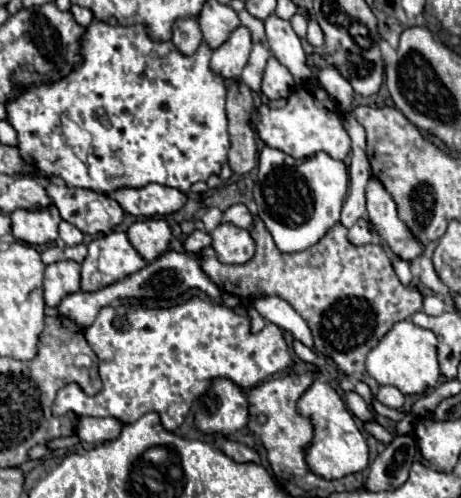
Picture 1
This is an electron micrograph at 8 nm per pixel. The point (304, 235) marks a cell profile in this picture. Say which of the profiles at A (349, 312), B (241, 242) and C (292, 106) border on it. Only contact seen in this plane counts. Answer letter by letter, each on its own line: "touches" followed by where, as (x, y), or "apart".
A: touches (293, 251)
B: apart
C: touches (305, 157)

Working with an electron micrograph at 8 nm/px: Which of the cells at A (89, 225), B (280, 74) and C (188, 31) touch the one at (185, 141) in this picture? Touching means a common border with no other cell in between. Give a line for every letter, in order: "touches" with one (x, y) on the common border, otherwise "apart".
A: touches (78, 187)
B: apart
C: touches (183, 53)

